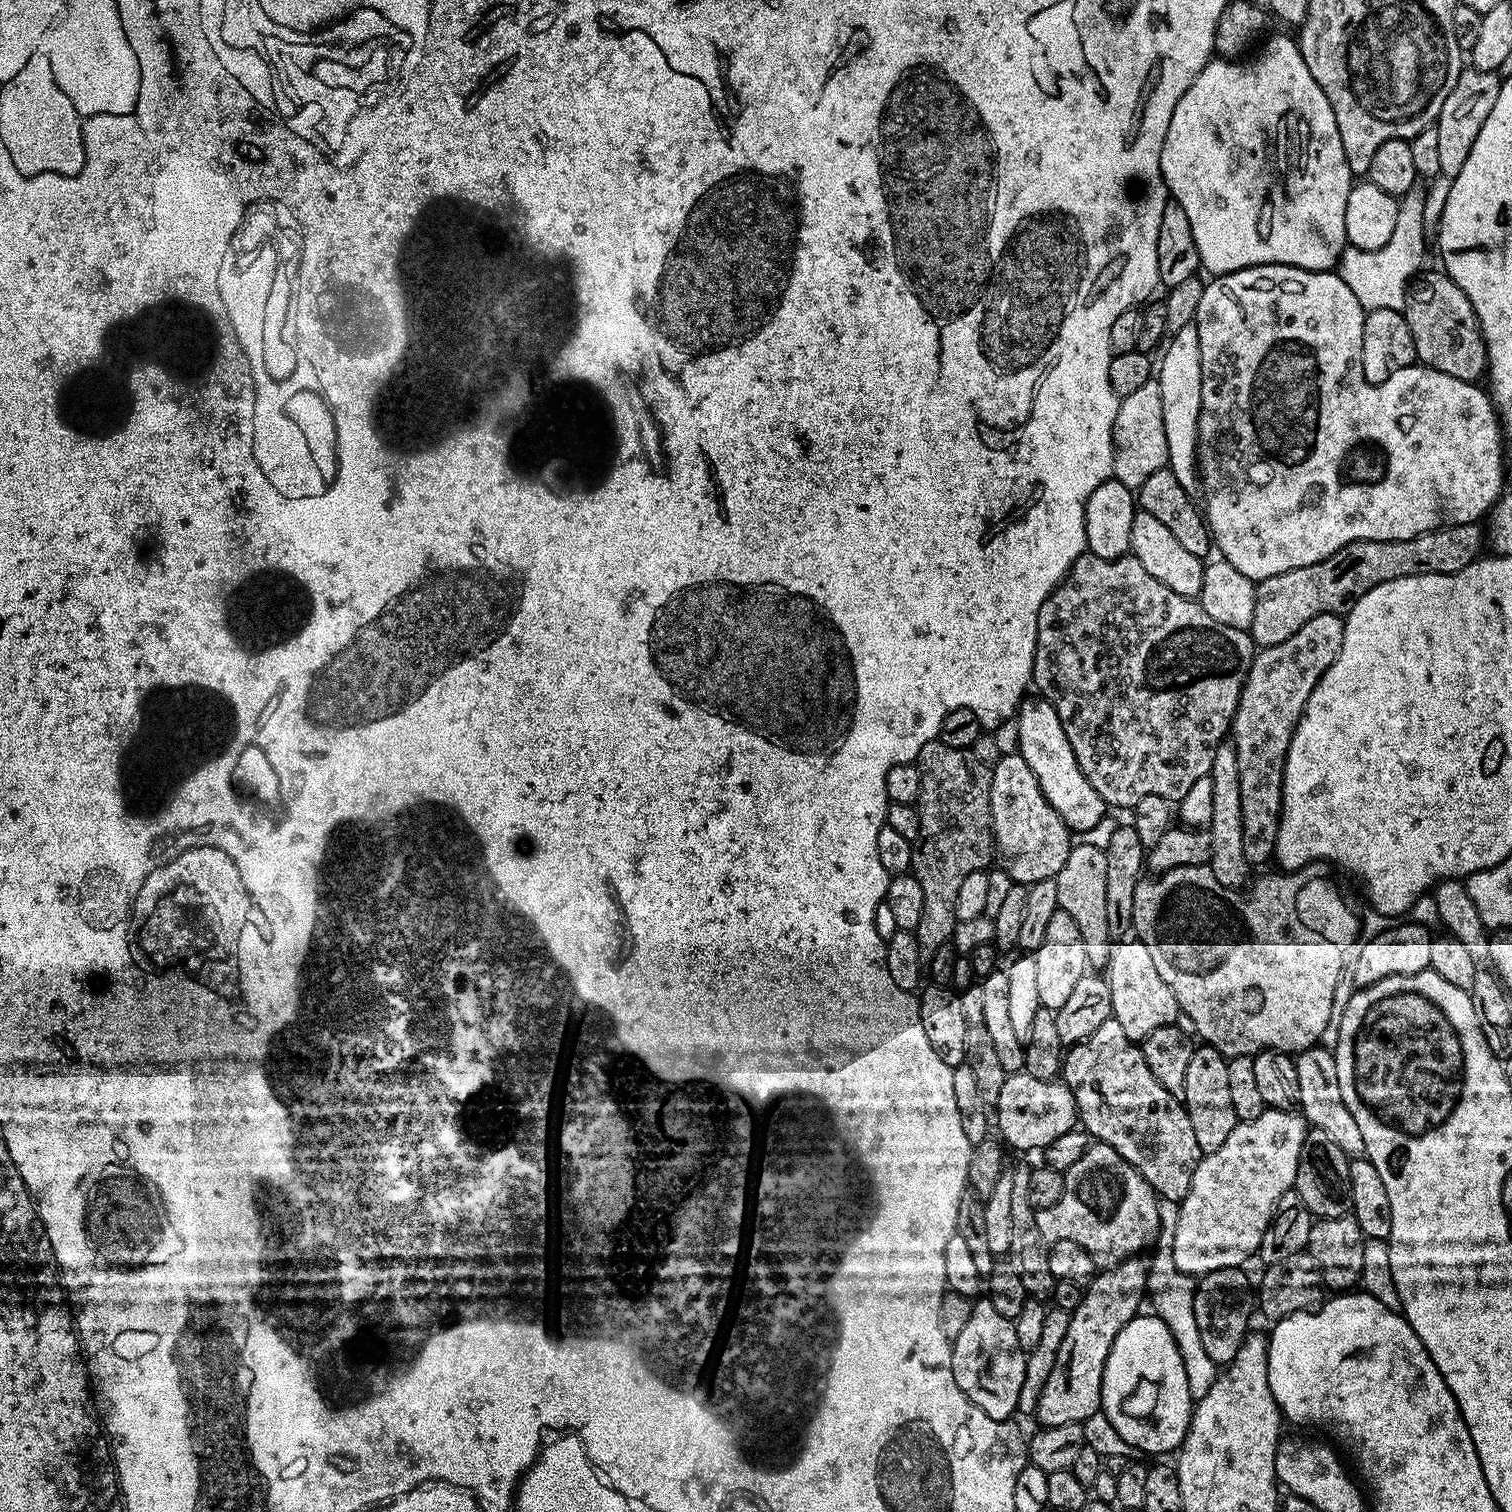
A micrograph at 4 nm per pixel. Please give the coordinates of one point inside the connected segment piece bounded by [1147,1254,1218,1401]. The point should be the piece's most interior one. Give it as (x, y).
(1172, 1292)

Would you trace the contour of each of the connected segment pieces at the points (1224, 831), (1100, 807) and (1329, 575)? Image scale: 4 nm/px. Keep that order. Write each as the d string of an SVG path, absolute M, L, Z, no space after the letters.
M1225 742L1218 746L1218 750L1214 750L1214 762L1207 775L1214 786L1213 806L1206 829L1206 835L1210 838L1210 858L1207 867L1212 869L1214 878L1218 878L1222 886L1240 890L1245 887L1243 884L1248 880L1250 865L1243 845L1242 791L1239 785L1235 744Z
M1035 699L1021 700L1020 708L1014 717L1020 743L1018 754L1026 758L1026 766L1034 770L1034 778L1038 778L1038 786L1042 786L1042 794L1046 794L1046 802L1054 806L1064 825L1073 833L1088 832L1103 822L1106 805L1098 790L1090 786L1086 774L1082 774L1078 766L1078 758L1074 758L1070 738L1066 738L1066 730L1062 730L1062 718L1058 718L1056 707L1049 700Z
M1479 523L1455 524L1449 528L1435 528L1426 534L1418 534L1409 540L1356 540L1340 548L1330 558L1322 562L1314 562L1314 566L1306 566L1298 570L1290 570L1286 574L1278 574L1274 578L1266 578L1256 585L1256 601L1254 602L1254 622L1250 629L1253 644L1260 648L1269 648L1278 642L1286 642L1290 634L1298 634L1310 618L1318 618L1318 614L1334 614L1340 616L1347 613L1353 604L1362 598L1374 586L1382 582L1394 582L1394 578L1410 578L1418 574L1454 574L1470 566L1481 555L1480 547L1486 544L1486 536Z

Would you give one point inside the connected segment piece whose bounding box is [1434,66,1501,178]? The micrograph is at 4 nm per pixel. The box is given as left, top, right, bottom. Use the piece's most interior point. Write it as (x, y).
(1474, 94)

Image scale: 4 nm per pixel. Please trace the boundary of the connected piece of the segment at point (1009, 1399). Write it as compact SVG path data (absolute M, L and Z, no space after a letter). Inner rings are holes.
M980 1298L973 1303L970 1322L962 1329L962 1334L952 1341L952 1373L954 1382L978 1406L978 1410L985 1412L995 1420L1006 1420L1017 1415L1018 1394L1022 1394L1022 1378L1026 1378L1026 1350L1018 1346L1018 1334L1016 1325L1011 1320L1002 1318L998 1310L986 1298Z

